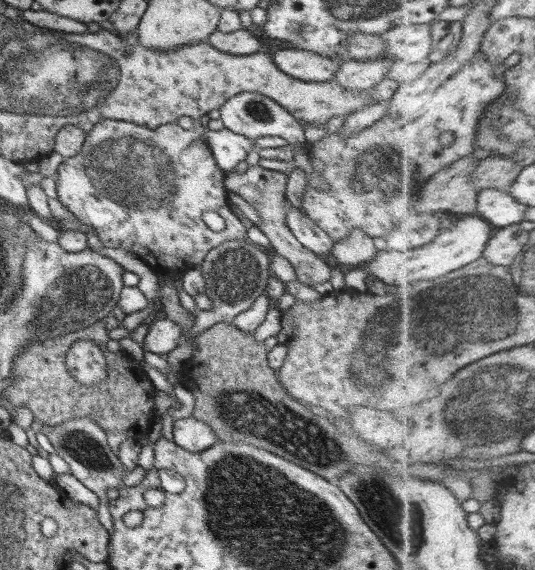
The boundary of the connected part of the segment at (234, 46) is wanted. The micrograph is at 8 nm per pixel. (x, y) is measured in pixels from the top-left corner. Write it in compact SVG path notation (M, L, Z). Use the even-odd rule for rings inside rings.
M217 29L210 34L208 42L216 50L229 55L251 55L257 53L259 47L258 38L248 30L226 33Z

